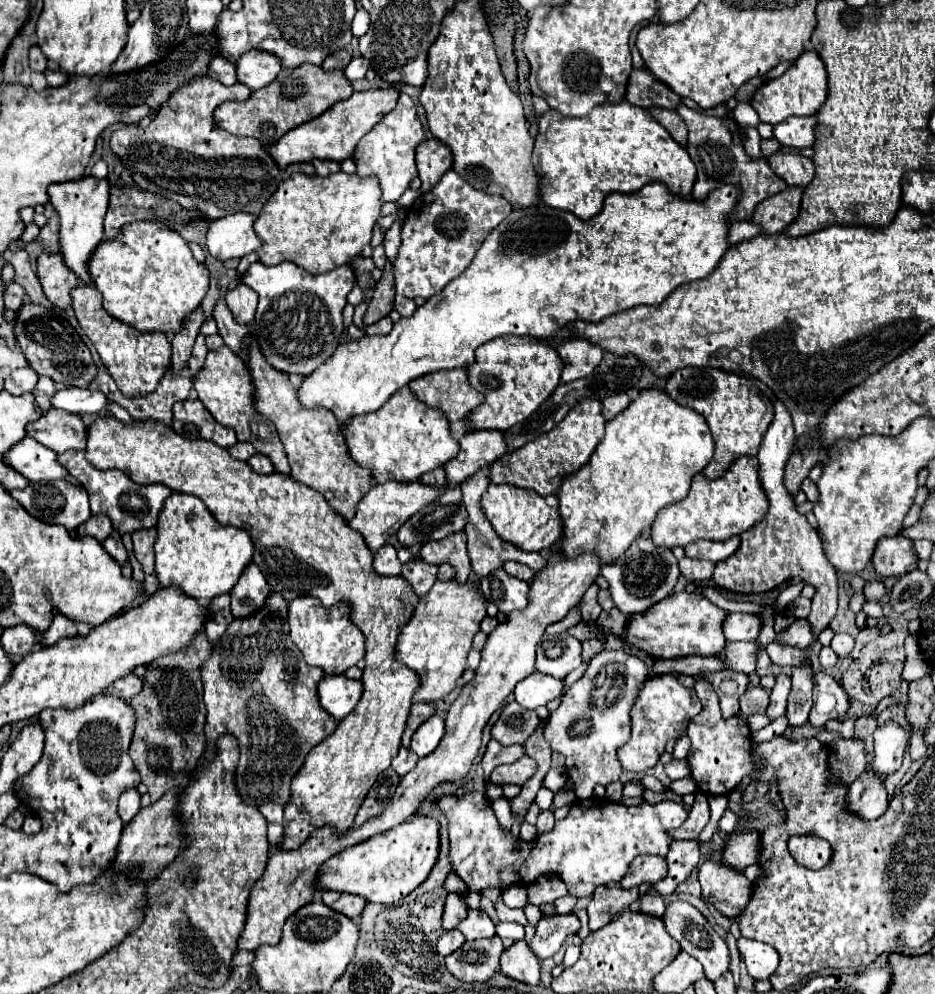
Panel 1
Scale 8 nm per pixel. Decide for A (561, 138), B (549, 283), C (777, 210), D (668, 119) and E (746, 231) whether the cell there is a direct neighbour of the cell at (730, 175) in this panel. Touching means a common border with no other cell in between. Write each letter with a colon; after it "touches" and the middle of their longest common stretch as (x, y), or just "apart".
A: touches (695, 168)
B: touches (722, 186)
C: touches (765, 199)
D: touches (685, 125)
E: touches (741, 220)

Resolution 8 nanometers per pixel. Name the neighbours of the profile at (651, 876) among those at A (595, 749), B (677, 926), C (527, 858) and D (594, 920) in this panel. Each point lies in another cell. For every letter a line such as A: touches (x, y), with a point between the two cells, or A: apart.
A: apart
B: apart
C: touches (635, 857)
D: touches (628, 888)

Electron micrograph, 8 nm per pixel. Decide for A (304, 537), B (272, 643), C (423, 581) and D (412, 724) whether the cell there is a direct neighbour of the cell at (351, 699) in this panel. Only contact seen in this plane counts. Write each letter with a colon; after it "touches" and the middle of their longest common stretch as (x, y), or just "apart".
A: touches (357, 702)
B: touches (320, 706)
C: apart
D: apart

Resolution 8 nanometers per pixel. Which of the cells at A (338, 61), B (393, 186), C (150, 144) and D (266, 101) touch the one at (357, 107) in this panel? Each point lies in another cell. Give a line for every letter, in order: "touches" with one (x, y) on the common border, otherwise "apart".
A: apart
B: touches (375, 124)
C: touches (273, 160)
D: touches (311, 119)

